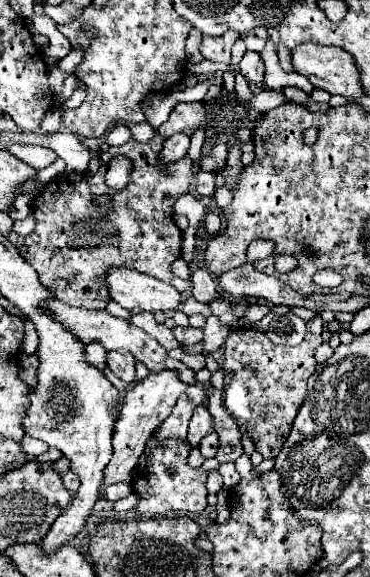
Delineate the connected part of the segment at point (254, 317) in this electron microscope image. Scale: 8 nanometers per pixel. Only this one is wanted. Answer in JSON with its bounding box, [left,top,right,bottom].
[244,305,270,323]

